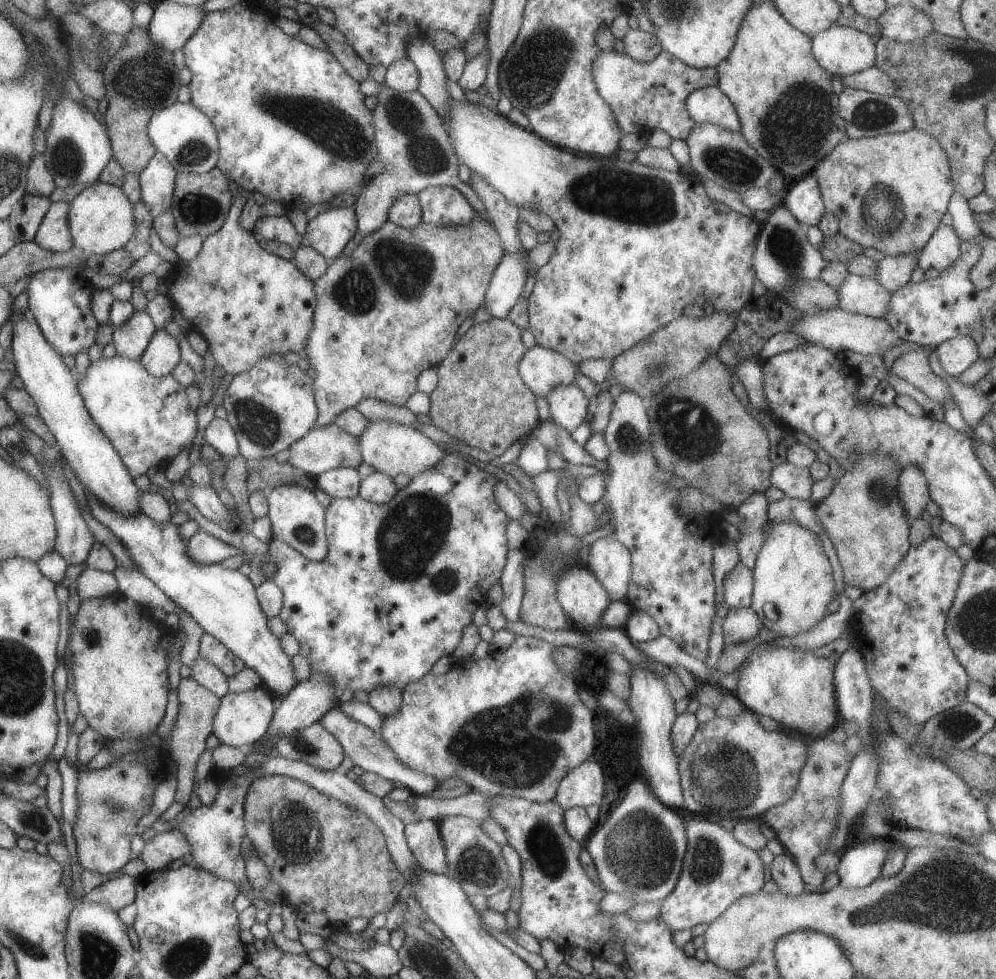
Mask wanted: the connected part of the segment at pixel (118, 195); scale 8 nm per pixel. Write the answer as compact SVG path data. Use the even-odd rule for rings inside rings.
M102 181L86 185L70 203L68 226L72 234L74 247L89 255L102 255L128 244L136 234L134 220L135 205L130 202L122 187Z

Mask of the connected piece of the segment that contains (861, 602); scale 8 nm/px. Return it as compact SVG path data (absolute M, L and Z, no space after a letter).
M930 537L924 544L908 549L904 560L896 566L896 570L886 578L882 586L863 592L853 600L855 611L852 627L857 631L854 645L864 656L866 672L872 680L874 690L880 692L880 696L888 701L892 710L906 716L912 724L918 726L966 701L966 690L971 678L952 652L945 633L947 614L954 602L964 572L964 563L965 560L958 556L956 549L942 539Z

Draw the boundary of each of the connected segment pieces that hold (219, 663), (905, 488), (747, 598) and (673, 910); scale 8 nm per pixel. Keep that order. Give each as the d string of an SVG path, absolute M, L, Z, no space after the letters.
M204 633L200 639L199 656L212 662L216 668L219 668L227 677L235 676L238 672L246 668L246 664L241 658L238 658L232 650L228 650L225 644L222 644L216 637Z
M904 468L899 474L898 498L910 522L918 520L926 510L931 498L928 492L928 480L920 468Z
M740 562L724 580L724 598L730 608L750 607L753 594L753 569Z
M685 815L684 826L688 836L683 867L674 890L660 902L660 918L670 932L688 930L698 924L710 924L730 904L746 894L758 892L765 882L764 863L755 850L740 844L732 831L718 823Z

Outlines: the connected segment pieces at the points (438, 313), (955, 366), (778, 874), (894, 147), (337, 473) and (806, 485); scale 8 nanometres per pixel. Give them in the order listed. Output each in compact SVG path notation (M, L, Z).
M474 210L476 216L468 226L432 226L422 222L416 228L402 228L390 221L386 222L382 228L378 228L372 234L363 236L362 241L356 250L350 256L340 255L331 261L327 268L327 273L321 276L314 283L314 292L316 292L316 310L314 311L314 328L308 334L306 340L306 357L310 362L310 367L316 370L314 379L315 401L318 407L318 418L314 428L322 428L328 425L334 425L334 420L343 410L355 407L358 402L368 398L376 398L396 406L404 406L406 400L417 391L417 378L420 373L426 369L437 367L448 356L450 350L455 345L458 328L466 318L473 318L476 310L483 306L486 300L486 292L490 286L493 272L505 255L502 248L502 240L491 220L482 218L478 210Z
M956 337L936 347L939 364L946 374L958 376L979 359L978 346L973 338Z
M787 852L775 856L769 868L774 882L780 888L779 892L788 896L802 894L806 884L802 880L798 864Z
M910 129L899 133L885 134L877 137L864 137L860 139L848 139L846 142L841 142L824 158L820 160L813 170L812 174L817 178L822 192L826 211L832 212L839 222L839 232L844 238L856 242L864 249L876 249L878 252L884 252L884 256L898 256L904 254L918 254L922 252L926 246L928 239L936 232L936 229L941 225L941 220L949 212L948 205L952 195L955 192L954 184L952 182L951 168L944 148L936 138L928 132L920 129Z
M338 467L315 477L318 488L334 498L356 498L362 482L360 472L350 467Z
M784 463L772 468L771 485L782 490L786 497L809 500L814 481L809 468L798 468L792 463Z

